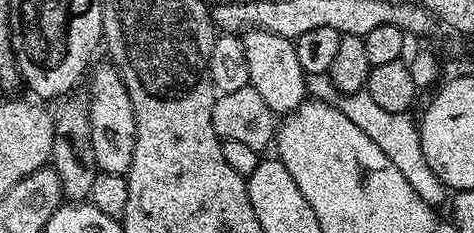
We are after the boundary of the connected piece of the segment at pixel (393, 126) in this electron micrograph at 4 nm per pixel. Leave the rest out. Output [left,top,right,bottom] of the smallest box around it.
[338,90,448,208]

